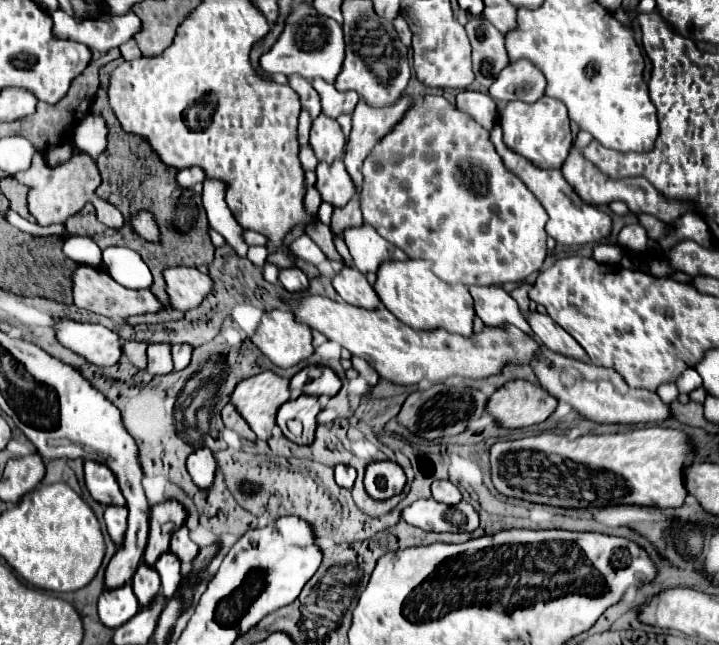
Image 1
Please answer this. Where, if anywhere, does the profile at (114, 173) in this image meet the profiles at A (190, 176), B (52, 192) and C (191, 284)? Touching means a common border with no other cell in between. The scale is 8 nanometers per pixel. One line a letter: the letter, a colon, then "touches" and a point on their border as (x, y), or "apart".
A: touches (176, 179)
B: touches (109, 201)
C: touches (163, 277)

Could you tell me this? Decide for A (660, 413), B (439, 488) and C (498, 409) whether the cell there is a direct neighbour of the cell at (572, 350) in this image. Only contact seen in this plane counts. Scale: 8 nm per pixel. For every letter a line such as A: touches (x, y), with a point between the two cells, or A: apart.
A: touches (562, 354)
B: apart
C: apart

